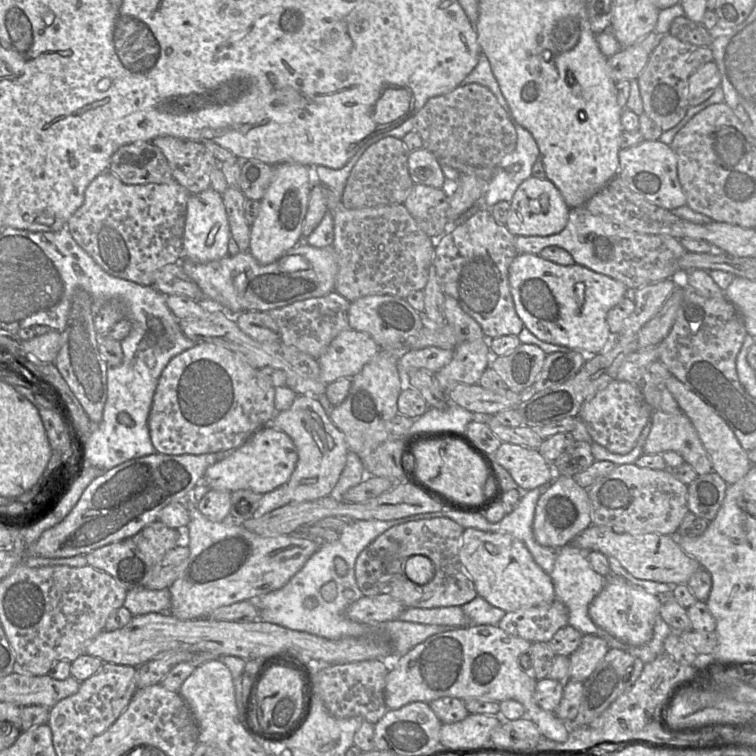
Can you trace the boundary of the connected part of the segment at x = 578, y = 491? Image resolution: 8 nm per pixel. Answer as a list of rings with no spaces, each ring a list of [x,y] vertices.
[[[558,476],[551,480],[550,487],[539,497],[534,513],[533,520],[533,536],[535,541],[545,547],[560,549],[591,525],[590,516],[590,501],[588,498],[587,489],[579,486],[572,477]]]

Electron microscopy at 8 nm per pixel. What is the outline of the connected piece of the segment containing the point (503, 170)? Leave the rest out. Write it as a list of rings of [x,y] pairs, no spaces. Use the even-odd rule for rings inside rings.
[[[502,106],[517,133],[515,149],[505,155],[495,168],[493,178],[479,204],[491,208],[500,201],[511,202],[520,184],[532,176],[532,167],[540,159],[538,145],[529,131],[520,126]]]

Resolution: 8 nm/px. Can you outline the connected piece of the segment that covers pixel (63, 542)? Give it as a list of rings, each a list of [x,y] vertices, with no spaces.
[[[230,452],[201,455],[182,454],[152,455],[128,460],[108,471],[102,471],[84,490],[79,501],[68,515],[54,527],[45,530],[40,538],[27,546],[27,555],[44,558],[68,558],[86,555],[100,547],[119,542],[136,535],[145,526],[158,520],[160,511],[169,503],[183,501],[202,482],[208,467],[224,458]]]

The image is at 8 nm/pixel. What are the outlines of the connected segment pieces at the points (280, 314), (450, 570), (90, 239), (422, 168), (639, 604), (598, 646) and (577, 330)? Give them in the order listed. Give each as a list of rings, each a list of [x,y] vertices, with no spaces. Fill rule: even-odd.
[[[334,290],[322,297],[297,301],[267,312],[279,328],[280,341],[317,360],[340,332],[350,329],[348,322],[350,303]]]
[[[431,518],[417,521],[410,521],[399,524],[386,530],[372,541],[359,554],[355,565],[355,577],[357,584],[364,596],[374,597],[389,595],[400,601],[406,608],[438,608],[449,606],[462,606],[478,594],[474,584],[467,573],[464,571],[459,560],[459,548],[461,536],[464,528],[449,518]],[[414,555],[424,555],[428,557],[434,567],[435,574],[431,581],[420,585],[411,581],[405,574],[406,561]]]
[[[107,170],[95,177],[87,186],[84,193],[82,205],[72,214],[67,223],[67,228],[78,245],[87,252],[94,261],[107,273],[112,276],[133,281],[144,286],[153,286],[155,273],[167,264],[179,263],[182,259],[182,243],[184,236],[184,226],[186,219],[187,202],[191,194],[188,190],[180,185],[176,180],[171,183],[149,183],[131,185],[121,181],[110,170]]]
[[[425,147],[409,152],[408,171],[414,184],[435,188],[444,185],[445,176],[440,163],[435,154]]]
[[[611,572],[605,578],[605,586],[588,607],[589,617],[594,624],[617,639],[633,646],[645,645],[652,639],[663,598],[652,595]]]
[[[593,634],[583,635],[578,648],[569,656],[567,680],[584,682],[609,649],[609,645],[602,638]]]
[[[530,253],[518,254],[510,264],[509,286],[515,311],[533,335],[587,356],[605,351],[612,342],[607,313],[628,290],[622,282],[585,266],[563,266]]]

